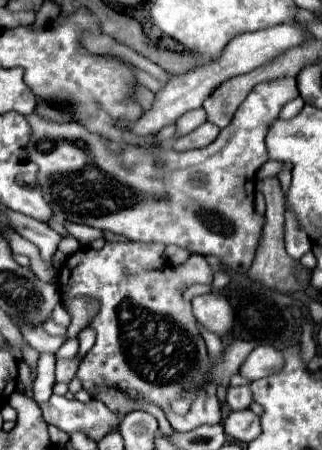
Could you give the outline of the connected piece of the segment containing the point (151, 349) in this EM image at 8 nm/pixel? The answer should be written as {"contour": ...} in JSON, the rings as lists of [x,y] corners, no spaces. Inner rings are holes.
{"contour":[[[106,242],[102,250],[82,248],[72,254],[60,268],[58,284],[64,298],[88,296],[98,300],[98,312],[88,322],[96,332],[96,344],[81,362],[76,377],[90,396],[96,396],[100,386],[114,388],[132,400],[144,400],[156,404],[168,418],[174,430],[186,432],[198,428],[198,424],[218,424],[220,404],[216,398],[216,386],[210,380],[210,358],[204,338],[198,330],[198,322],[192,314],[190,300],[184,300],[184,292],[192,284],[212,284],[212,268],[202,256],[190,256],[182,266],[168,266],[162,262],[162,244],[146,242]],[[174,398],[190,398],[192,404],[186,414],[174,414],[170,402]]]}

